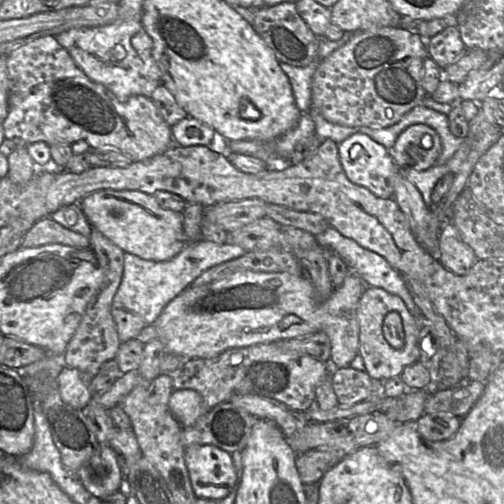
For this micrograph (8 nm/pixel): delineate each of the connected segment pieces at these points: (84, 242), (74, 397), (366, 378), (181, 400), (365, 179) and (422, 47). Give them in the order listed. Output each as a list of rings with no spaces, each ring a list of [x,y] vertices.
[[[47,216],[37,221],[26,233],[21,247],[30,248],[45,244],[63,244],[73,247],[88,247],[89,238],[64,228],[58,222]]]
[[[64,366],[57,377],[62,400],[75,409],[83,409],[94,395],[90,387],[93,377],[76,368]]]
[[[350,367],[331,372],[331,383],[340,405],[350,406],[371,397],[375,383],[366,371]]]
[[[173,390],[168,407],[183,428],[193,426],[206,412],[200,394],[194,390]]]
[[[357,133],[339,143],[338,151],[341,165],[352,183],[368,189],[377,197],[394,198],[394,185],[398,167],[389,150],[366,134]]]
[[[381,27],[360,31],[345,45],[333,51],[317,67],[312,82],[312,109],[318,110],[328,121],[342,126],[388,127],[397,123],[414,107],[422,105],[423,100],[428,96],[422,86],[424,62],[429,57],[427,47],[427,41],[422,39],[416,32],[401,27]]]

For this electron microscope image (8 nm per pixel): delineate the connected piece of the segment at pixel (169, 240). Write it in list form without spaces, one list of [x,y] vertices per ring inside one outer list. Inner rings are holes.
[[[101,190],[83,198],[79,205],[92,228],[100,231],[124,252],[142,259],[166,261],[175,257],[188,244],[184,232],[184,217],[180,212],[162,208],[155,196],[137,190]]]

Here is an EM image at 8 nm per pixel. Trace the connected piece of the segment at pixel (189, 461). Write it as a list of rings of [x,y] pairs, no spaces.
[[[214,445],[185,448],[185,463],[198,498],[224,499],[237,482],[232,454]]]

